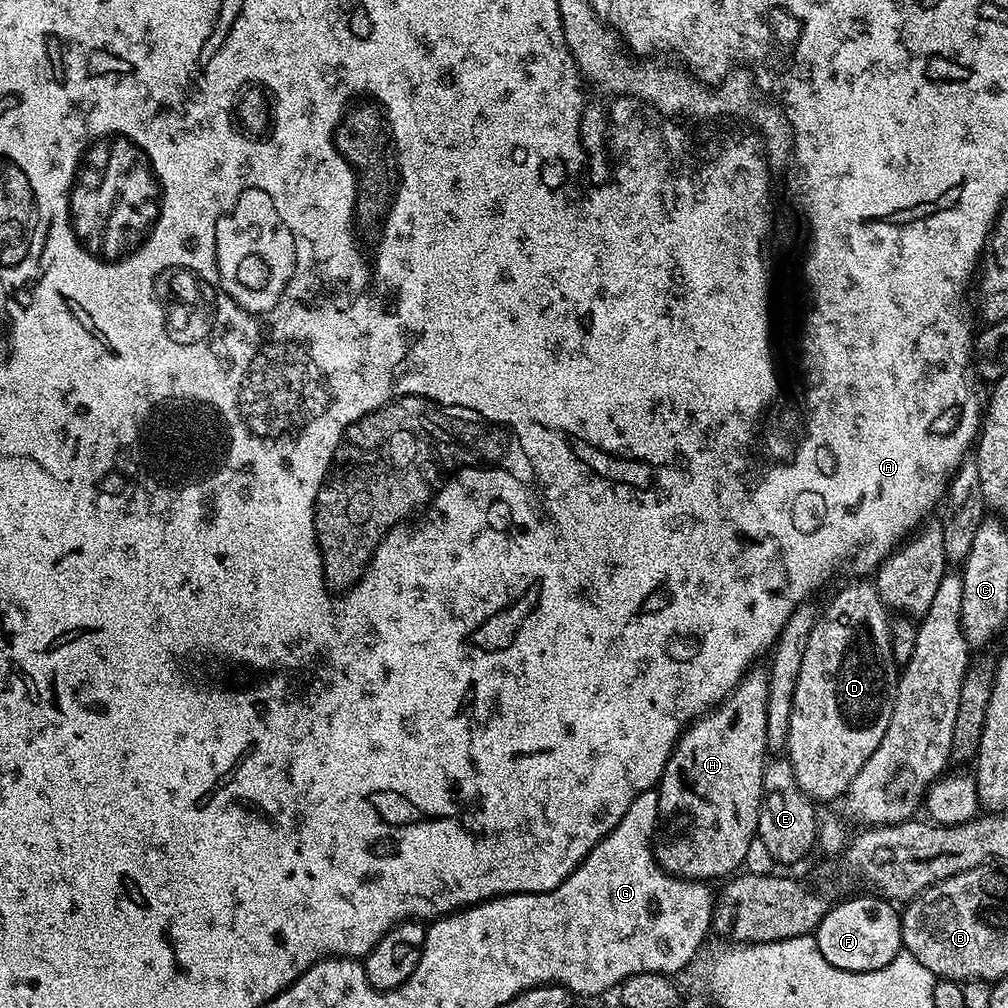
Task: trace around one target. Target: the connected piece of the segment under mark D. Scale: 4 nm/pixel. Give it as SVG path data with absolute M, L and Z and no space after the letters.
M864 578L857 579L852 583L856 584L846 585L829 602L828 609L825 612L823 610L819 613L817 622L810 631L810 640L807 643L806 654L803 655L802 659L802 668L798 673L797 685L794 688L793 709L790 712L790 726L786 745L786 758L792 764L794 778L798 778L798 786L814 802L836 800L839 796L841 799L847 793L850 782L854 782L854 774L858 774L858 770L862 770L862 766L866 766L866 758L870 758L870 754L874 754L874 750L878 750L878 742L882 742L882 734L886 734L886 726L890 726L890 714L894 706L894 698L896 697L898 665L894 654L890 650L890 630L888 629L888 621L890 619L889 609L880 601L875 583L869 582Z

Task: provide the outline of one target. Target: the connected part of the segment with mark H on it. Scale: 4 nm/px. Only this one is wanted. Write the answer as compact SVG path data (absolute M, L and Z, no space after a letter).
M749 670L725 700L689 723L662 770L658 785L661 813L681 812L692 823L685 836L655 849L656 861L671 876L723 881L743 865L750 842L757 839L758 814L764 797L764 752L769 747L766 738L768 673L756 671Z

